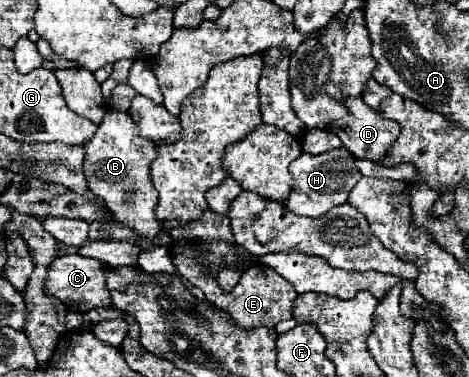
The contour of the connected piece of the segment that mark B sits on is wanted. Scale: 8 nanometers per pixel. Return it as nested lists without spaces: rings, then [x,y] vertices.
[[[108,109],[103,123],[97,127],[93,139],[85,141],[85,177],[89,189],[105,199],[107,209],[113,217],[125,227],[133,227],[141,239],[155,239],[163,227],[157,223],[155,205],[157,205],[157,191],[151,183],[149,165],[157,157],[155,145],[145,139],[129,113],[119,113]]]

